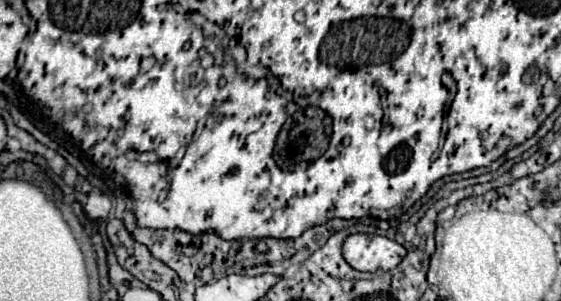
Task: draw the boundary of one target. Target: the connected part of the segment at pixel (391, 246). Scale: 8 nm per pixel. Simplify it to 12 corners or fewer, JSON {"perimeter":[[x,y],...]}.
{"perimeter":[[354,233],[342,255],[356,271],[390,271],[406,249],[388,237]]}

